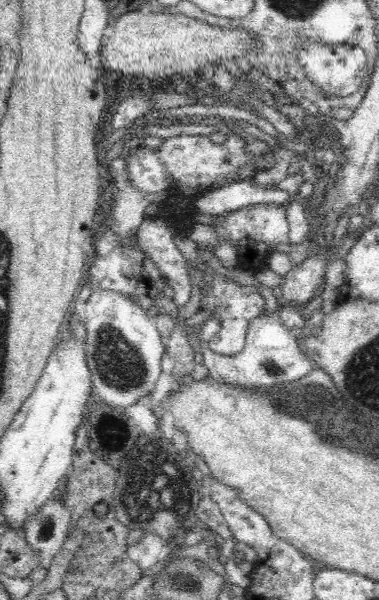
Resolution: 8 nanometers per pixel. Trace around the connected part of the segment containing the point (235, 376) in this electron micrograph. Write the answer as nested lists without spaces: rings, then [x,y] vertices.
[[[264,313],[250,322],[247,328],[246,342],[243,350],[235,355],[226,356],[207,349],[216,332],[220,330],[221,322],[208,319],[204,328],[194,336],[198,347],[202,348],[200,358],[212,377],[218,381],[238,384],[238,387],[264,389],[280,383],[300,380],[314,369],[314,363],[303,353],[299,333],[285,326],[277,313]]]

